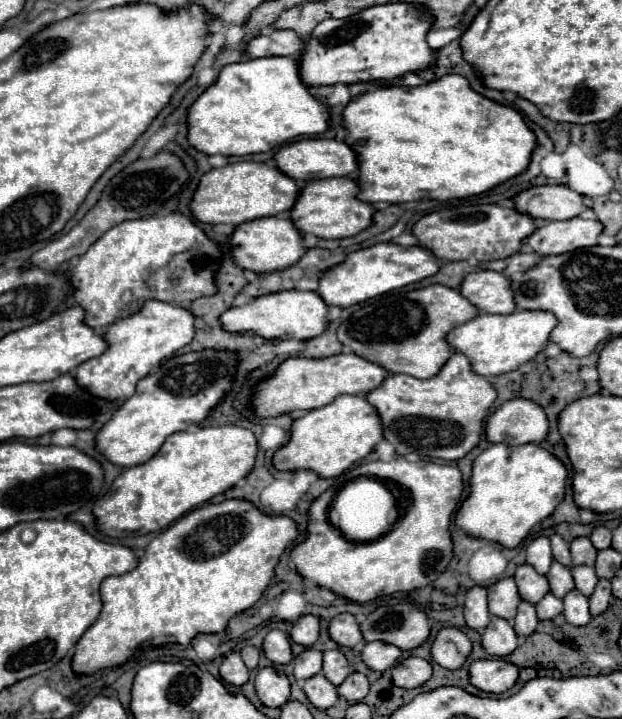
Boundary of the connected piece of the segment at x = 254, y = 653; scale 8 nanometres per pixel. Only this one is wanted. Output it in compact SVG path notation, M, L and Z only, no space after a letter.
M244 647L242 651L240 651L240 655L242 655L242 659L244 659L244 663L246 663L246 667L248 669L256 669L258 667L258 659L260 659L260 651L256 649L256 647Z

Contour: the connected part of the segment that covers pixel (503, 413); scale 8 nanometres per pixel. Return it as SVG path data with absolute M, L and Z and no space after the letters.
M510 399L502 403L484 425L488 443L526 445L540 443L548 435L548 421L544 409L528 399Z

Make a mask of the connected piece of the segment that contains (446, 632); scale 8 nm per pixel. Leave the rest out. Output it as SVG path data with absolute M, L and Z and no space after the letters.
M454 627L442 629L432 643L432 659L444 669L460 669L472 653L472 641Z

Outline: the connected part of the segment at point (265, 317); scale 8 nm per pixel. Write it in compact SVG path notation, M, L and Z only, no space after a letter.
M278 291L270 295L256 297L252 303L230 307L220 315L220 323L224 323L224 331L244 331L256 333L264 339L298 339L306 341L320 335L326 327L328 307L318 293L312 291Z

